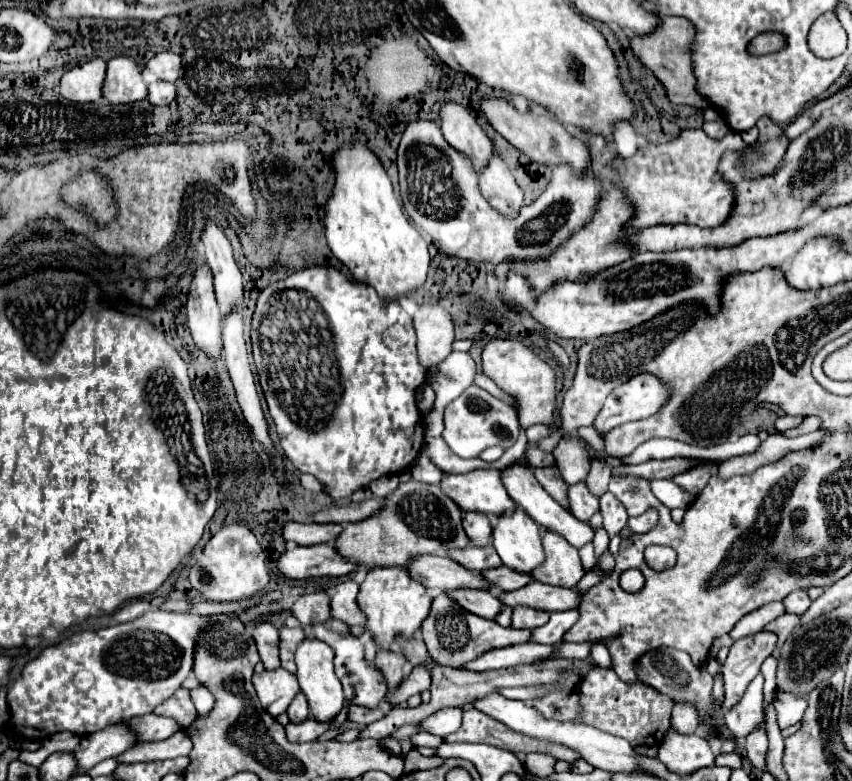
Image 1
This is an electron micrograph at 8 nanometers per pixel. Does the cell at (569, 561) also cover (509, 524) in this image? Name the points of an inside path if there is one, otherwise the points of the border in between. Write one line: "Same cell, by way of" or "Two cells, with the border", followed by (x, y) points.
Two cells, with the border (532, 574), (533, 570), (536, 567), (541, 566), (541, 564), (545, 562), (545, 551), (542, 547), (542, 536), (539, 526)

